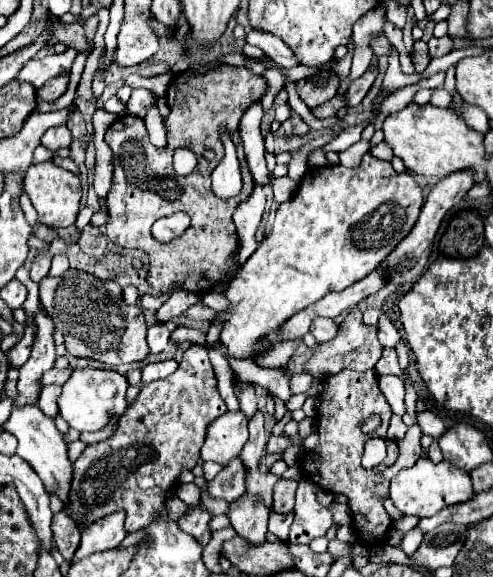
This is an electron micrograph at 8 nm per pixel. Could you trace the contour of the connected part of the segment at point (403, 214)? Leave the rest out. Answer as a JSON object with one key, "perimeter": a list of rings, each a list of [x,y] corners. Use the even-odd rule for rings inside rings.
{"perimeter":[[[367,153],[363,157],[363,163],[355,169],[347,169],[347,167],[341,167],[341,165],[325,165],[325,167],[317,167],[317,169],[311,169],[301,181],[299,181],[299,189],[295,193],[293,199],[289,199],[285,205],[281,205],[275,213],[275,221],[273,221],[273,229],[271,233],[263,239],[263,243],[257,247],[257,251],[249,257],[249,261],[243,265],[243,269],[237,273],[237,277],[233,279],[231,287],[225,291],[227,299],[231,299],[231,309],[227,313],[221,313],[223,321],[225,321],[225,327],[221,331],[221,343],[229,349],[229,353],[233,357],[255,357],[257,353],[257,341],[265,335],[265,333],[271,333],[273,329],[277,329],[277,325],[281,325],[281,321],[287,321],[289,317],[293,317],[293,313],[299,313],[301,309],[313,305],[313,301],[319,301],[321,297],[325,297],[325,293],[331,293],[331,291],[341,291],[341,289],[347,289],[349,285],[361,281],[363,277],[367,277],[395,247],[401,239],[405,239],[417,217],[419,217],[419,211],[423,207],[423,193],[421,193],[421,187],[415,183],[413,175],[411,173],[397,173],[389,161],[381,161],[377,157],[373,157],[371,153]]]}

